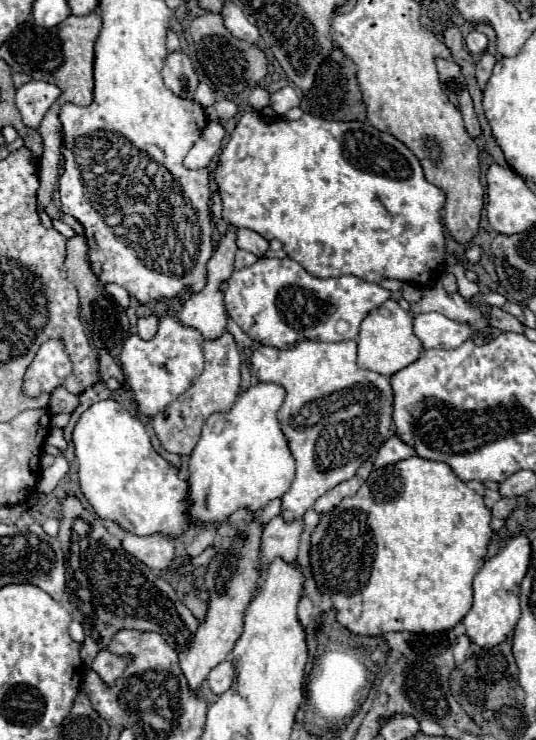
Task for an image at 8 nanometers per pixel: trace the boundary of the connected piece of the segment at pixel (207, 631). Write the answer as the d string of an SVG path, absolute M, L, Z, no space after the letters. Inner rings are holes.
M239 509L229 517L225 525L219 525L217 529L217 539L213 545L219 551L215 559L207 565L207 573L205 573L205 585L211 595L209 613L207 613L207 619L199 625L193 645L179 661L179 667L193 695L199 695L199 687L207 679L209 671L227 659L227 655L233 651L233 645L241 637L243 615L253 597L253 591L257 589L257 579L259 579L257 555L261 547L263 527L253 519L255 519L253 513L249 513L247 509Z

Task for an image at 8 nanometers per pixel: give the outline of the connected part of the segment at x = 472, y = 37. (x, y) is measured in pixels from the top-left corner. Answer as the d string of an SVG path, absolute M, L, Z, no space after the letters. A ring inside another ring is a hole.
M471 31L467 37L465 37L465 47L469 53L477 55L477 53L485 53L487 49L487 37L479 31Z

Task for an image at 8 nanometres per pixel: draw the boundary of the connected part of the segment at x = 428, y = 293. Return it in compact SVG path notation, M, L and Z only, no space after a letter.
M439 281L431 283L431 287L423 287L421 299L409 307L411 315L415 315L415 313L417 315L419 313L429 313L429 311L443 313L445 317L455 319L455 321L467 321L479 333L487 333L487 329L489 329L487 317L483 317L477 307L469 305L459 293L443 291Z

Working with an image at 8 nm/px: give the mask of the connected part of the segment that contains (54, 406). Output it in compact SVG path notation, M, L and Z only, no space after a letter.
M57 387L53 391L51 401L49 401L49 411L51 413L63 413L63 411L71 413L71 411L75 411L77 405L79 405L79 397L77 395L71 395L65 387Z

